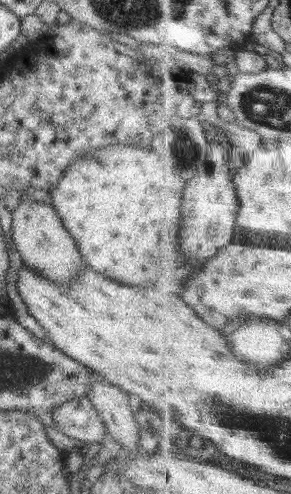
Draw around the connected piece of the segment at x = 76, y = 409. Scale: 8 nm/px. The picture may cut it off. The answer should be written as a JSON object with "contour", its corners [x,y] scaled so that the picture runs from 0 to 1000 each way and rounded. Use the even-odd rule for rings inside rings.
{"contour":[[[299,802],[247,806],[175,836],[186,864],[258,891],[330,907],[368,889],[361,860]]]}

